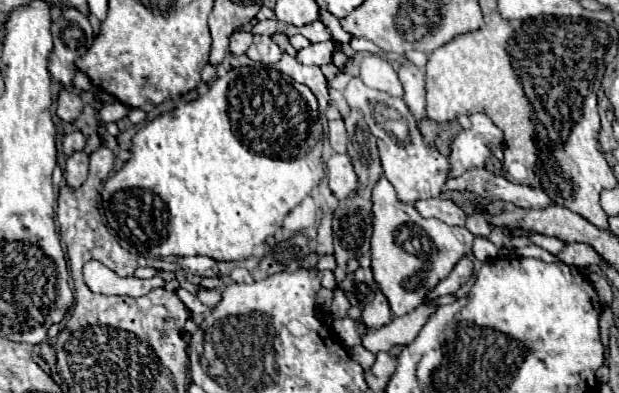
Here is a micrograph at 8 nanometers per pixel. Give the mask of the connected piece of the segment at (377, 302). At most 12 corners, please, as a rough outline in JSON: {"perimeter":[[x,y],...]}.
{"perimeter":[[377,292],[363,308],[359,322],[369,330],[381,328],[391,320],[387,298]]}

